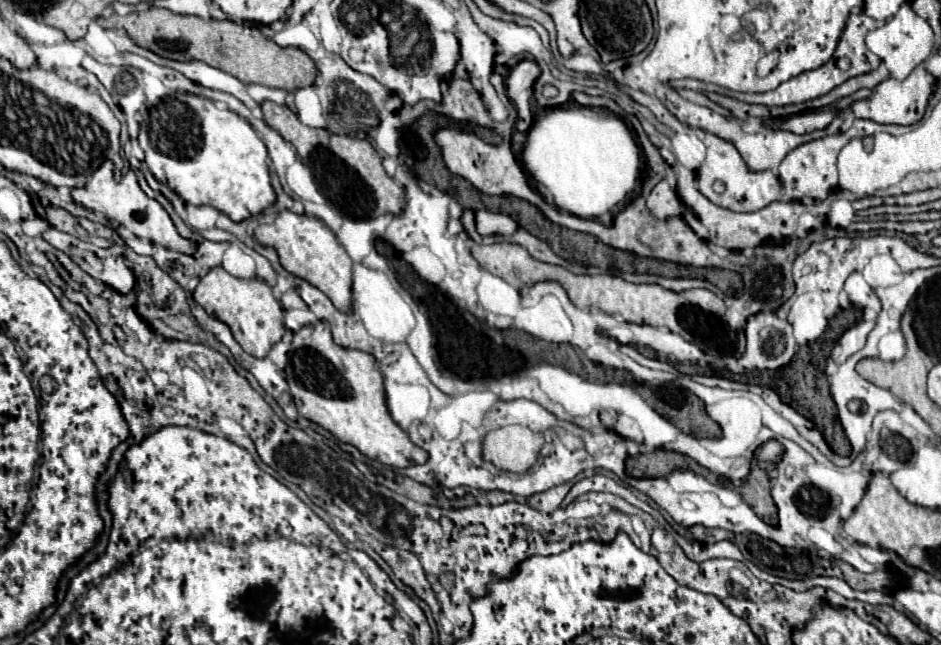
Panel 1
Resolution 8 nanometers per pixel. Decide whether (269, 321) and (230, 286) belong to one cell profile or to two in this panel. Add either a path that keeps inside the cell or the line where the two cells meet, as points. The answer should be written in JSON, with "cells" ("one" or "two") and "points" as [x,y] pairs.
{"cells":"one","points":[[234,299]]}

